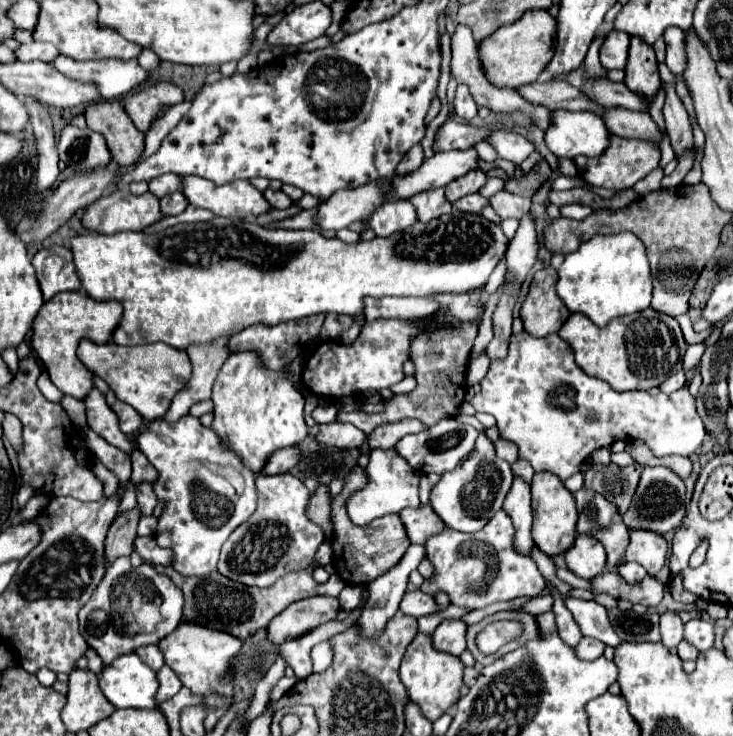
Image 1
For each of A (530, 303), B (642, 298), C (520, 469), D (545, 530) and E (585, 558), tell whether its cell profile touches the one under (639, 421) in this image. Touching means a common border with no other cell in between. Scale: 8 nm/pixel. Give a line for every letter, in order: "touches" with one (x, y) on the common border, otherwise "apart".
A: touches (538, 337)
B: apart
C: touches (528, 462)
D: touches (552, 474)
E: apart

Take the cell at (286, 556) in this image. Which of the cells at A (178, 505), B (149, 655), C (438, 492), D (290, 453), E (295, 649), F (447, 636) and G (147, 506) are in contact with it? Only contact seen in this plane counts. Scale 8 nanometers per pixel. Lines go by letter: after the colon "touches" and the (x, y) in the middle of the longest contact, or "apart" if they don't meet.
A: touches (241, 522)
B: apart
C: apart
D: touches (276, 473)
E: apart
F: apart
G: apart

